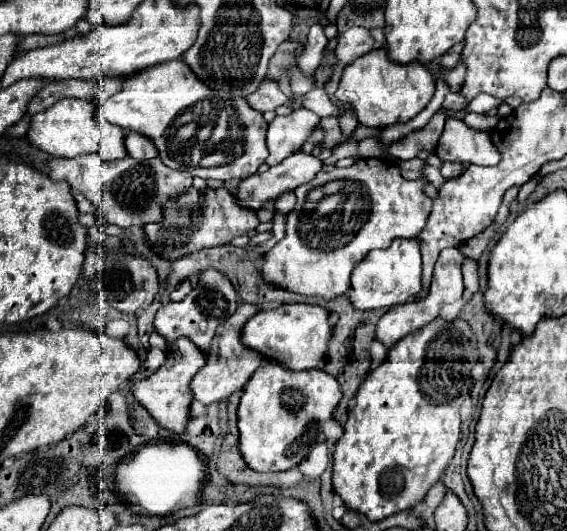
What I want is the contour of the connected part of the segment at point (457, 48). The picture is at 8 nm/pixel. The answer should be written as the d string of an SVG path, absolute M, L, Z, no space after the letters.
M464 40L454 45L441 57L440 63L447 69L453 69L453 67L457 66L457 64L459 63L460 55L464 46Z

